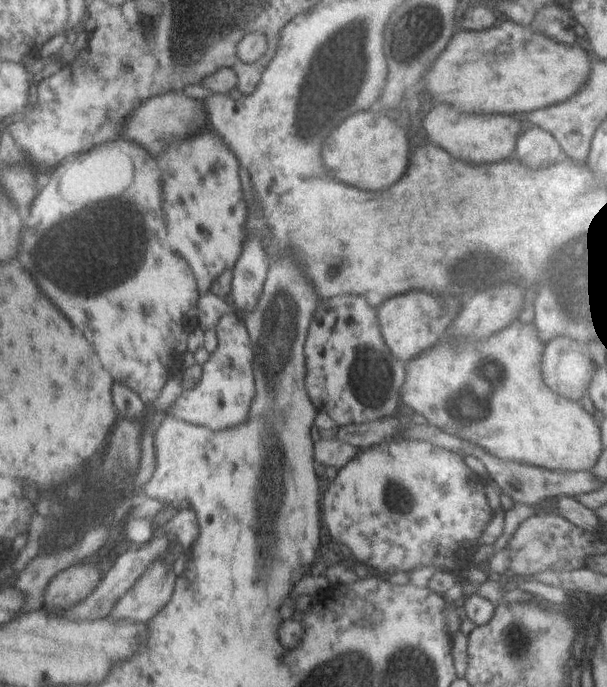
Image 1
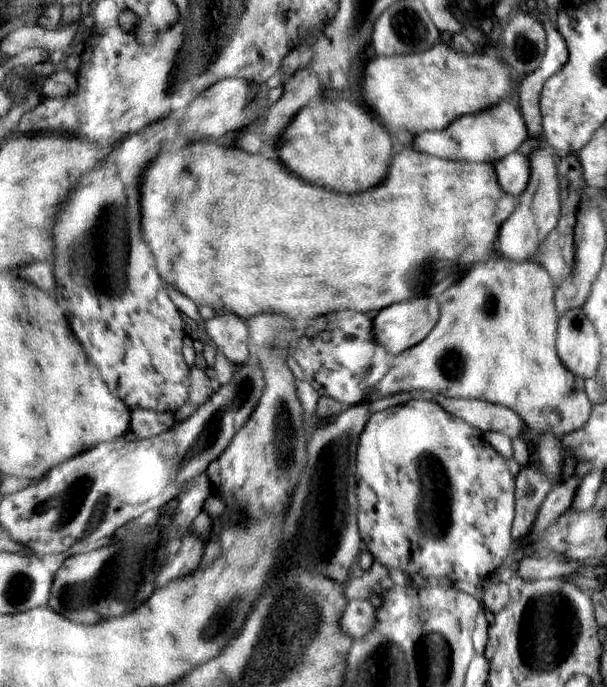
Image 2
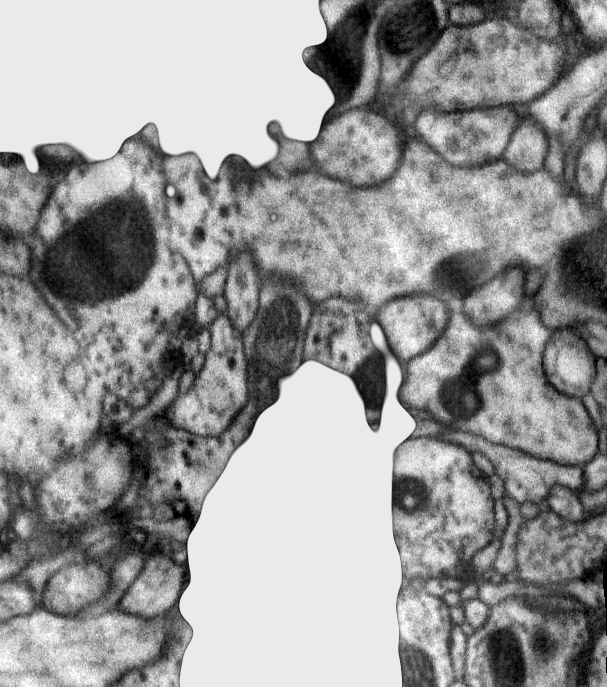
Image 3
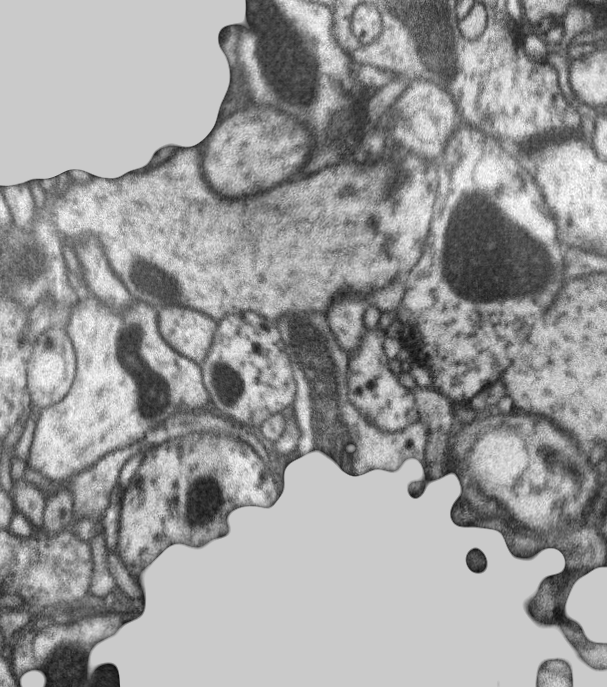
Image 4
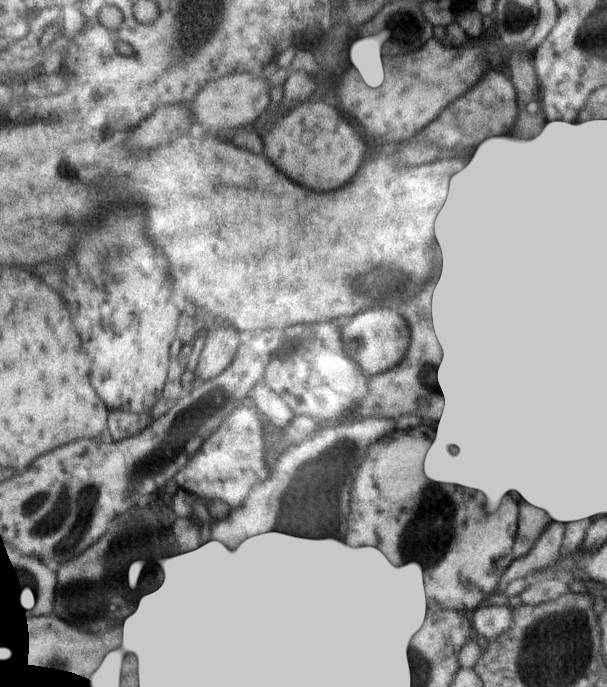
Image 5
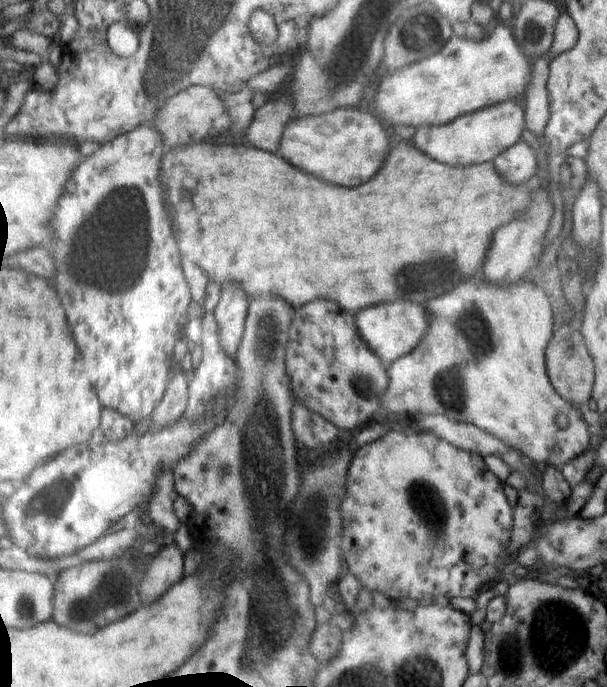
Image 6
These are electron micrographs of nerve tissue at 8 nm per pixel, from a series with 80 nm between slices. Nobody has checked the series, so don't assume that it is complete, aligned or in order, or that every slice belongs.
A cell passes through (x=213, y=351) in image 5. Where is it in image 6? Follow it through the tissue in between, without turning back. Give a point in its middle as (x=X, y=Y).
(x=231, y=314)

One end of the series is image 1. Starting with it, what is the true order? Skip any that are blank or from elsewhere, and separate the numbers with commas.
1, 3, 4, 6, 2, 5

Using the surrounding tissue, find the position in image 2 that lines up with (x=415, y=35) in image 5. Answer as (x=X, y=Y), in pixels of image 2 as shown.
(x=419, y=39)

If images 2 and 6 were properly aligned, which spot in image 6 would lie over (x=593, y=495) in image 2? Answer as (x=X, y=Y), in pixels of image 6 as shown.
(x=595, y=510)

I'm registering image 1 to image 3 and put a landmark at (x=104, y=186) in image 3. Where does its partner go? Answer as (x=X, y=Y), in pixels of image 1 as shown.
(x=101, y=179)

